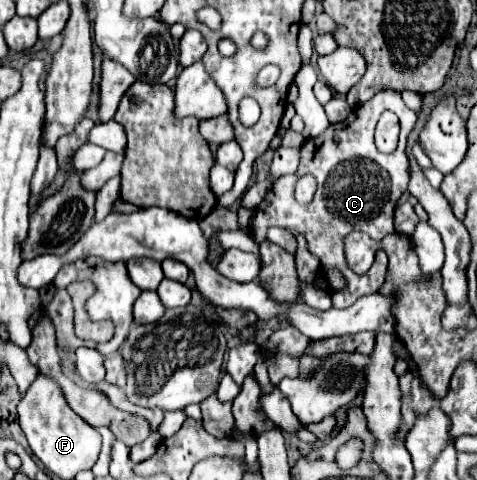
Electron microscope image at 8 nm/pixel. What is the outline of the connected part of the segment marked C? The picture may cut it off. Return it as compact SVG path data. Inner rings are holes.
M382 89L378 91L370 101L364 105L356 107L346 121L328 125L328 129L314 137L308 139L302 149L300 149L300 165L294 175L284 175L280 177L270 193L264 197L264 201L256 207L254 219L250 223L250 237L260 243L266 241L266 231L270 227L288 227L304 235L308 243L308 251L320 259L322 269L338 269L344 277L344 289L340 291L330 291L332 297L332 307L344 309L350 307L358 297L366 293L376 293L388 271L388 257L386 253L376 253L374 265L364 273L356 275L352 273L342 259L342 253L328 253L328 243L340 243L342 237L352 233L352 231L364 231L372 239L382 241L388 233L394 233L394 207L402 193L408 189L408 157L404 153L406 147L406 137L412 131L416 123L416 113L410 111L400 93L392 89ZM382 111L394 111L400 117L400 141L394 153L384 155L376 149L374 145L374 129L378 123L378 117ZM302 175L316 175L318 181L318 191L314 195L314 201L308 205L300 205L294 199L294 185L298 177Z

